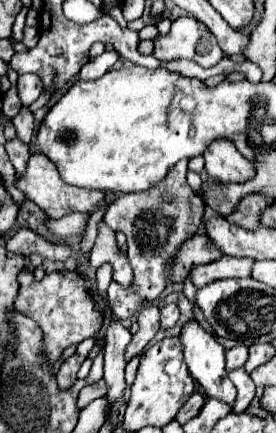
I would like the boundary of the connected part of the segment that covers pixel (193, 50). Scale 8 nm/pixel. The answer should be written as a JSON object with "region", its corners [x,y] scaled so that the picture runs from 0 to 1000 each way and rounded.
{"region":[[[645,37],[609,79],[572,79],[558,88],[551,129],[580,143],[674,134],[739,157],[768,157],[812,134],[812,120],[732,51],[696,37]]]}

